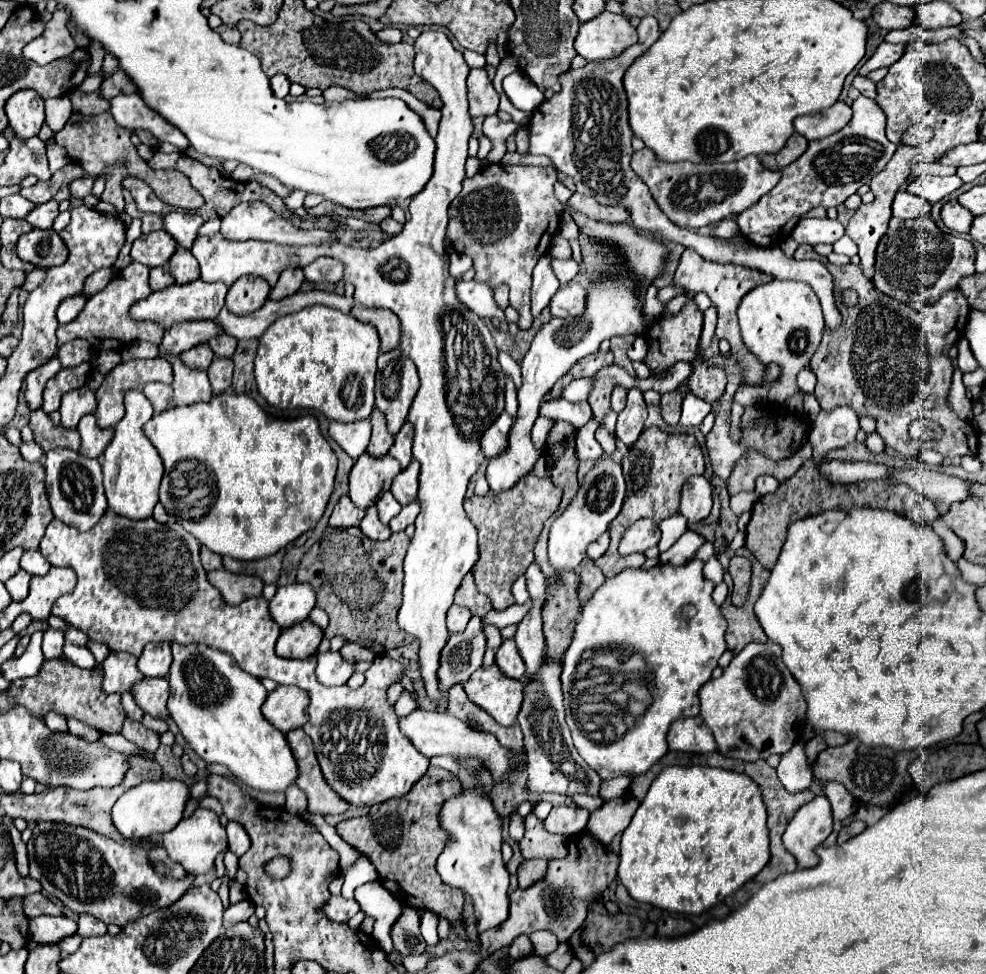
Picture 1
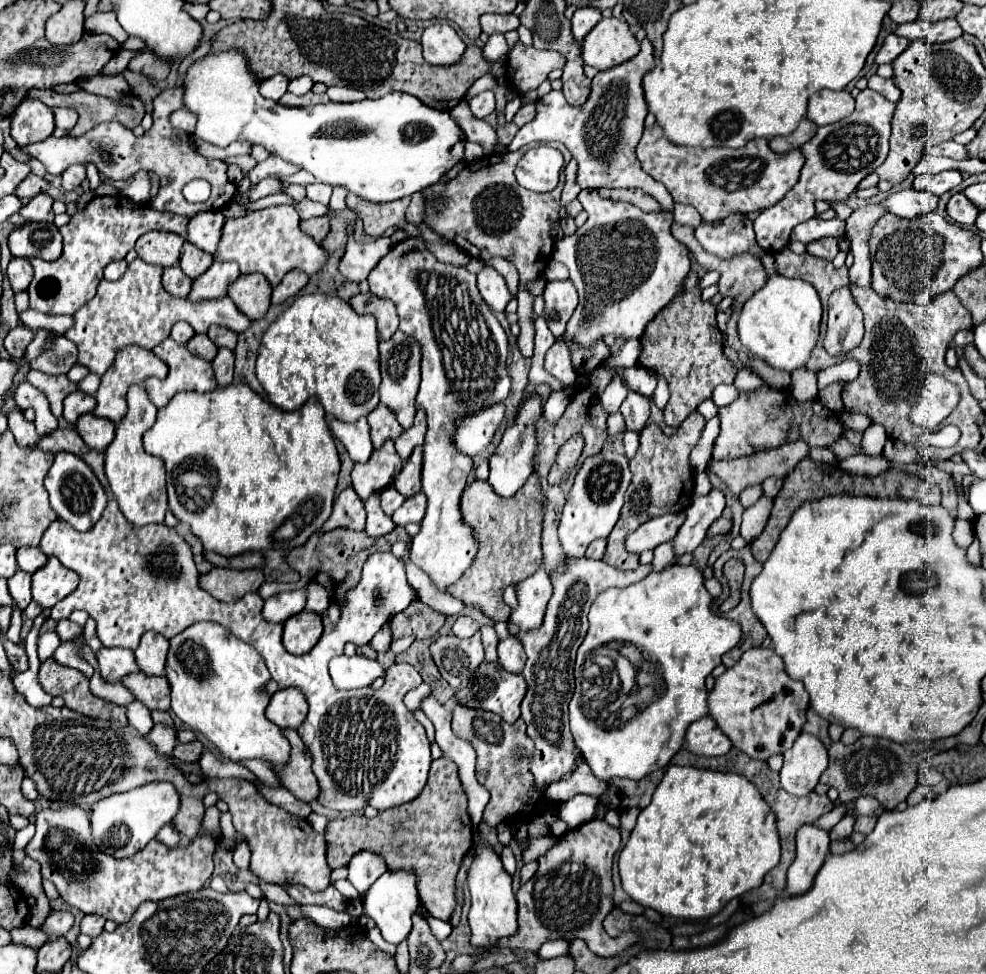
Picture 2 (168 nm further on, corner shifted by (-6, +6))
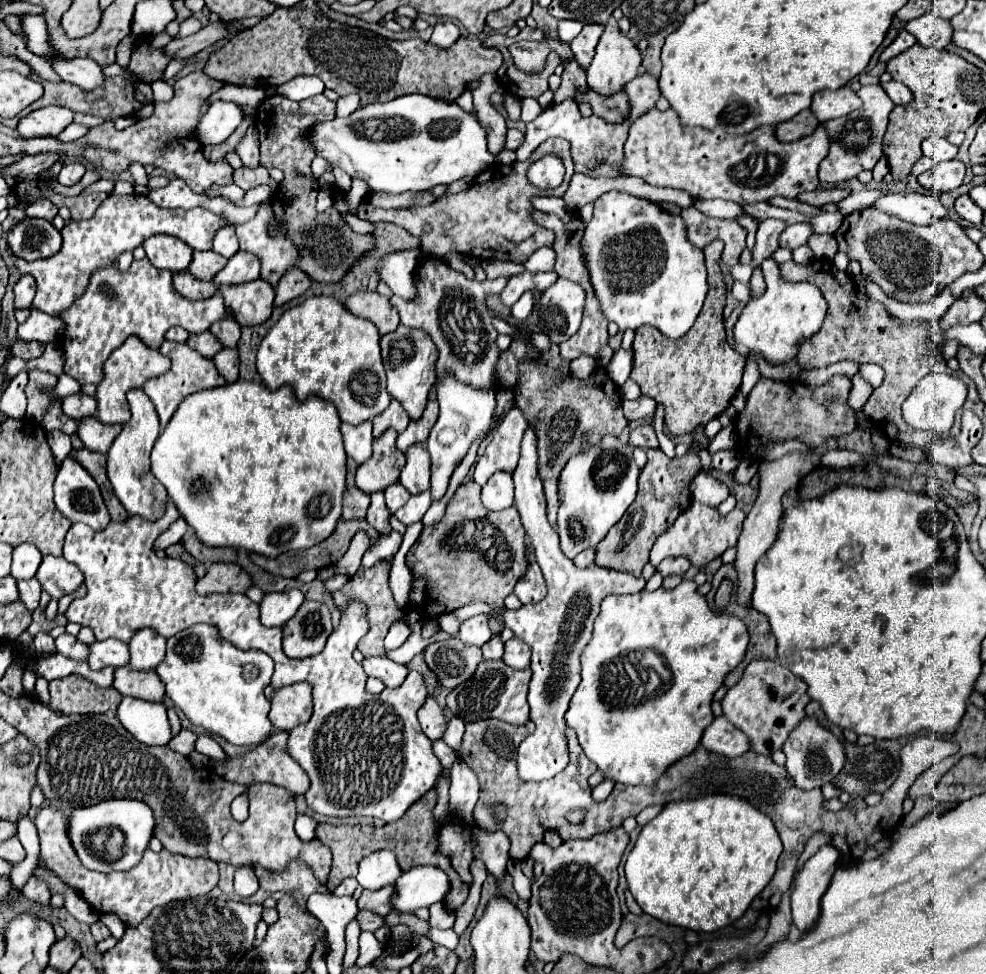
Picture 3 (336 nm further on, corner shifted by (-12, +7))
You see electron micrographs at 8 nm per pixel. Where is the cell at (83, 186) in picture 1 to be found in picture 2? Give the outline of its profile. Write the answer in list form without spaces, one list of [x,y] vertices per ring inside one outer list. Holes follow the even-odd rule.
[[[70,165],[70,167],[62,173],[62,187],[64,187],[66,191],[78,189],[84,179],[86,179],[86,167],[84,167],[84,165]]]

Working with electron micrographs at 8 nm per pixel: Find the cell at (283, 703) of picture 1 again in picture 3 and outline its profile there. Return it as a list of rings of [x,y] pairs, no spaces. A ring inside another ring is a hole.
[[[308,682],[284,686],[272,696],[270,722],[276,730],[290,732],[298,724],[304,724],[312,716],[312,688]]]

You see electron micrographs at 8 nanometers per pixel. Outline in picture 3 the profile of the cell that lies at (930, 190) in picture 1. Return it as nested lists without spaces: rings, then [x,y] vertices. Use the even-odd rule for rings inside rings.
[[[950,160],[950,162],[938,162],[932,170],[924,172],[918,176],[918,182],[936,194],[950,192],[962,184],[964,178],[964,164],[960,160]]]

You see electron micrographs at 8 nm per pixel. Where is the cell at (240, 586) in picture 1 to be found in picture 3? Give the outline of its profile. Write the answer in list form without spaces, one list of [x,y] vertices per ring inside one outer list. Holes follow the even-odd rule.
[[[212,564],[204,578],[196,582],[198,594],[212,592],[238,592],[244,594],[252,586],[250,576],[244,570],[236,572],[236,564]]]

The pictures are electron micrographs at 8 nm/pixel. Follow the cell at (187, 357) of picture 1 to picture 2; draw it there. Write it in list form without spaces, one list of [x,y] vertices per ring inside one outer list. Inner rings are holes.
[[[194,335],[190,341],[188,341],[188,351],[192,353],[192,355],[198,355],[198,357],[202,357],[202,359],[206,359],[206,361],[214,361],[214,357],[216,357],[216,353],[218,353],[218,347],[210,341],[210,337],[208,335]]]

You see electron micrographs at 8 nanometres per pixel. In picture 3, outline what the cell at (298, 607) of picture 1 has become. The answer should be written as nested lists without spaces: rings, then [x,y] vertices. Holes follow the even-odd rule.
[[[296,588],[278,592],[278,594],[264,594],[260,602],[260,622],[264,626],[282,626],[286,624],[304,602],[304,594]]]

